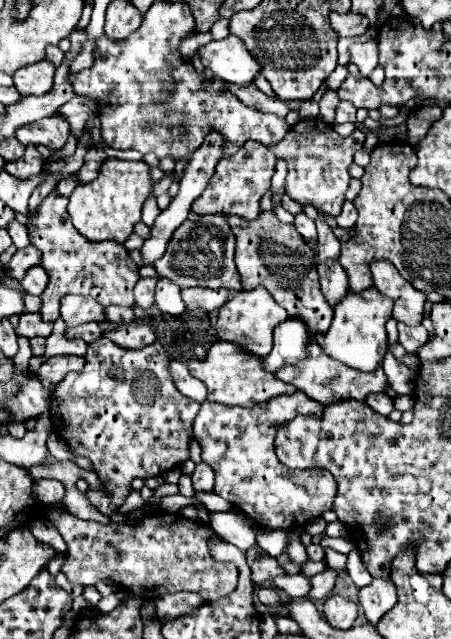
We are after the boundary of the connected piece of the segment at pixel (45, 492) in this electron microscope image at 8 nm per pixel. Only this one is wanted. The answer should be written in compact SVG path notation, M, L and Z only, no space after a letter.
M40 479L34 483L33 496L44 504L59 503L64 496L64 490L60 489L60 482L52 479Z

